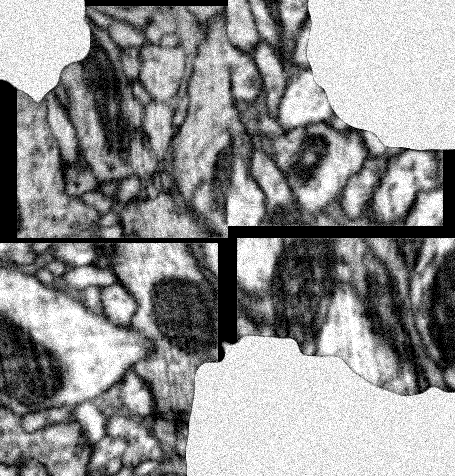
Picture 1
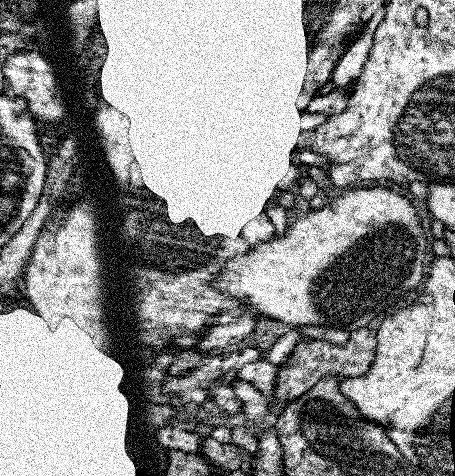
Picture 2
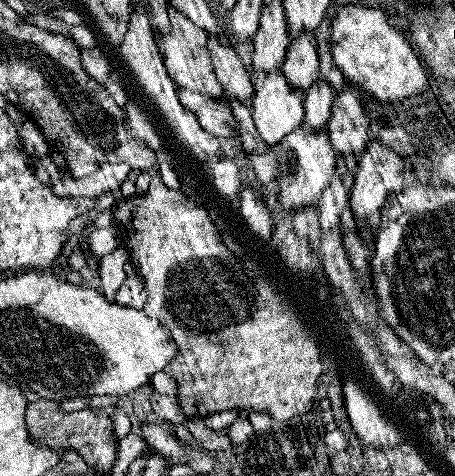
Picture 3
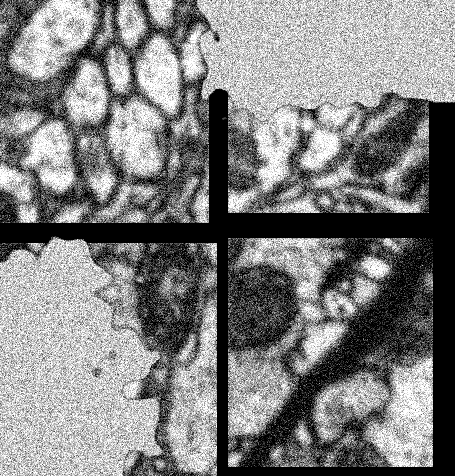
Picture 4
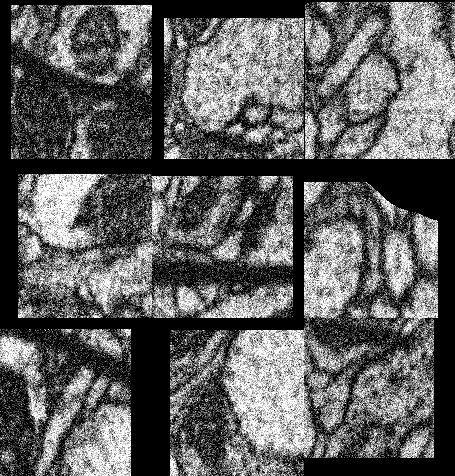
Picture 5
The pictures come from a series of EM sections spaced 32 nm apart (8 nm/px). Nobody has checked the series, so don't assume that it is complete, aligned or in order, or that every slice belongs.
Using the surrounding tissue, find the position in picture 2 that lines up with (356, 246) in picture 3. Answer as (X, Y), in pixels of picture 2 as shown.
(59, 138)

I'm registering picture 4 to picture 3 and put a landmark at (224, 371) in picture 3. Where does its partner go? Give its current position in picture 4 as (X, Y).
(252, 399)

